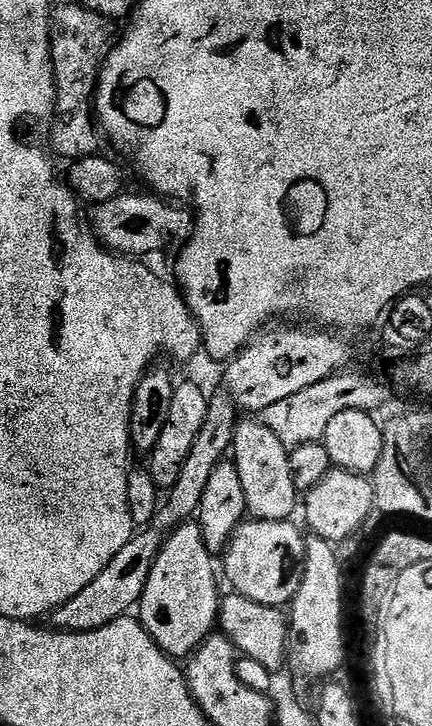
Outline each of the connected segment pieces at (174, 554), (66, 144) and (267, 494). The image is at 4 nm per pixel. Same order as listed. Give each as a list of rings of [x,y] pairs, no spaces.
[[[199,523],[182,524],[164,537],[164,544],[150,570],[150,578],[146,578],[146,590],[142,590],[138,619],[153,642],[168,656],[191,656],[217,627],[222,591],[216,585],[218,568],[212,565],[212,560],[214,554],[202,538]]]
[[[79,2],[63,4],[55,9],[52,28],[54,53],[52,69],[56,75],[56,110],[51,121],[53,122],[51,151],[57,157],[60,155],[65,162],[71,162],[97,155],[101,151],[102,133],[94,115],[94,97],[100,65],[112,51],[114,35],[112,36],[113,25],[108,17],[91,12]]]
[[[241,419],[232,435],[230,452],[238,478],[242,478],[242,490],[246,490],[248,516],[253,520],[289,519],[295,508],[297,511],[298,493],[294,486],[294,474],[290,470],[290,449],[280,441],[278,434],[274,434],[274,430],[270,430],[263,419]]]

